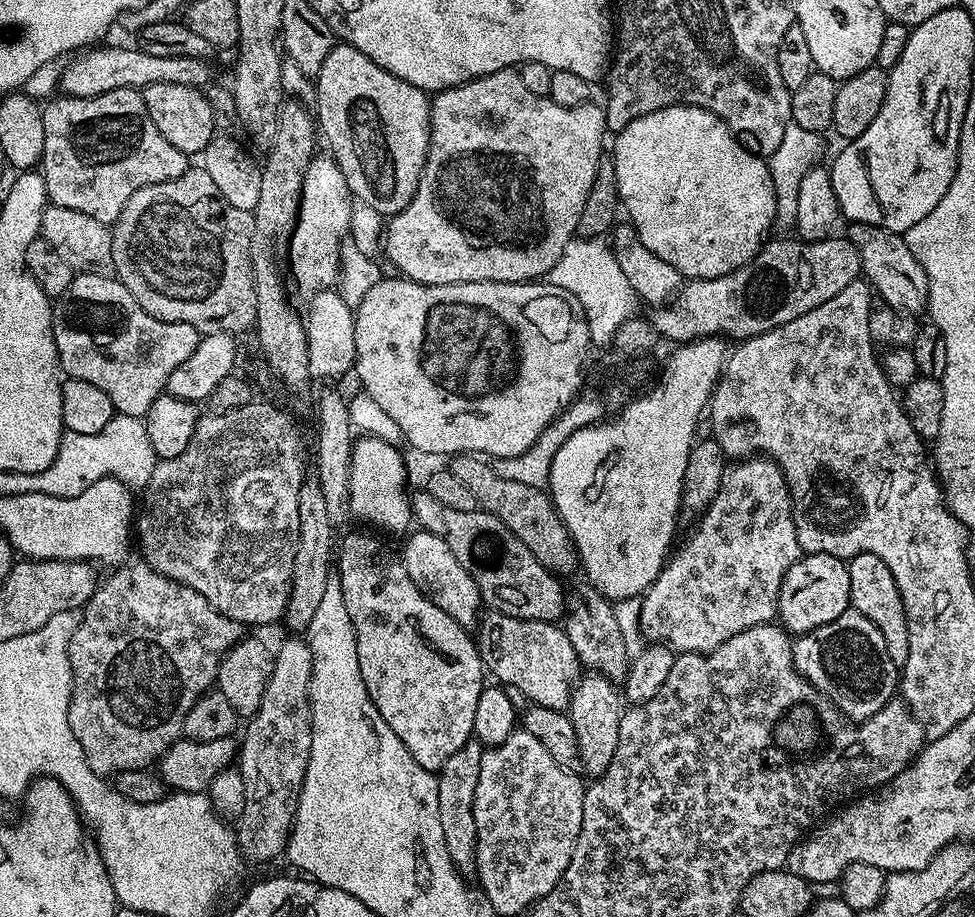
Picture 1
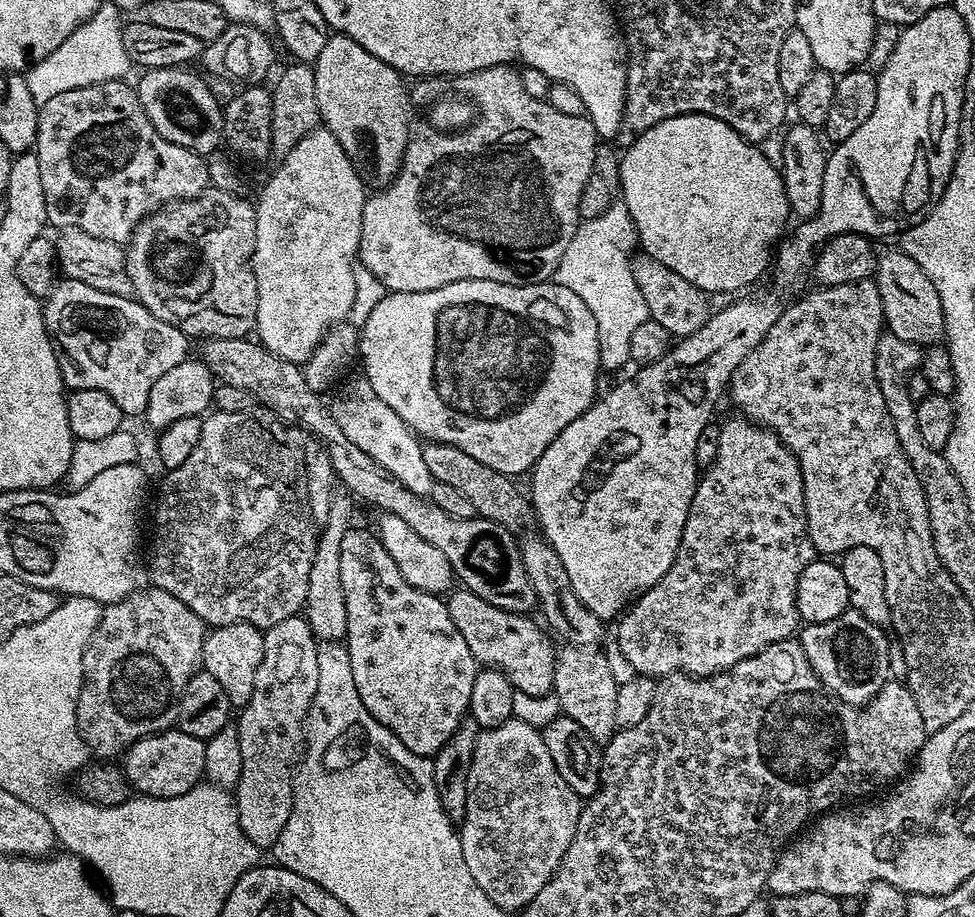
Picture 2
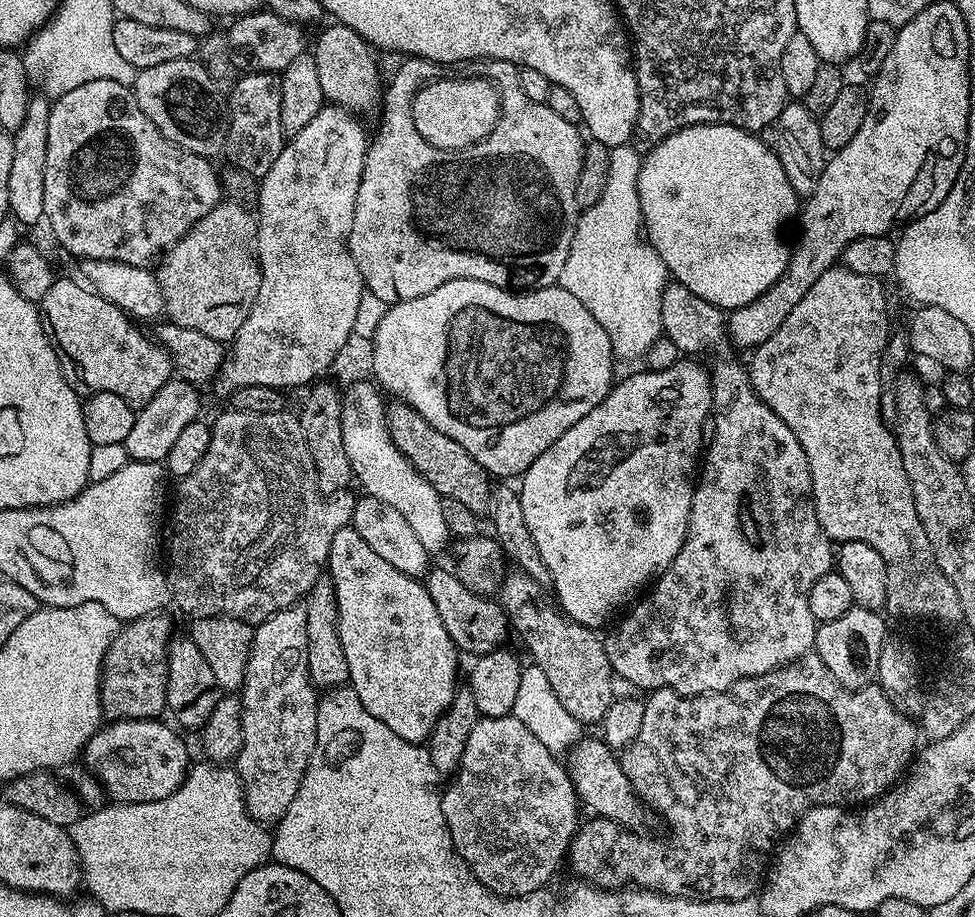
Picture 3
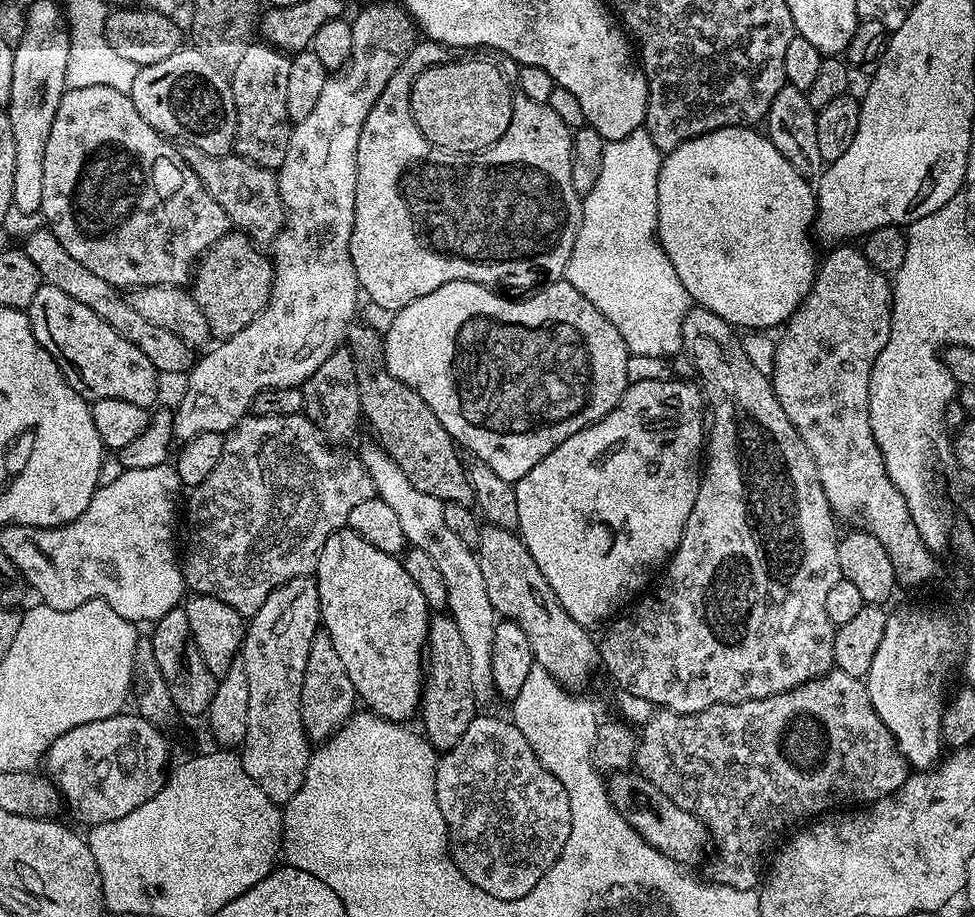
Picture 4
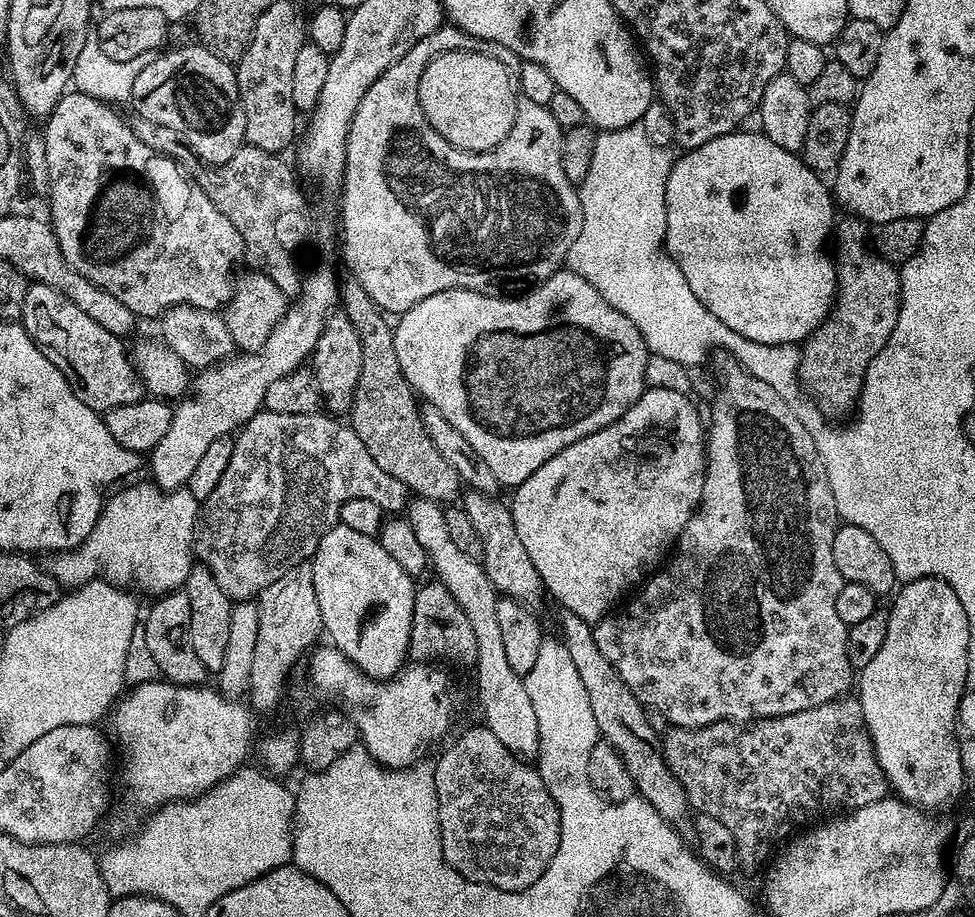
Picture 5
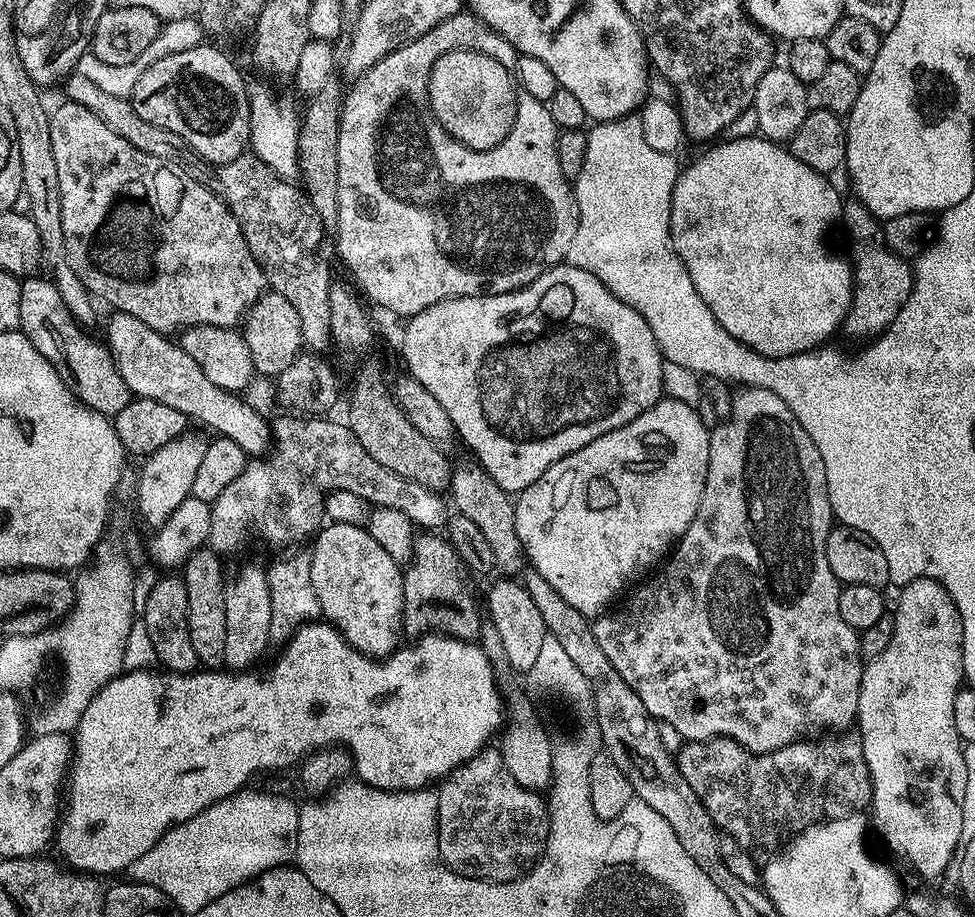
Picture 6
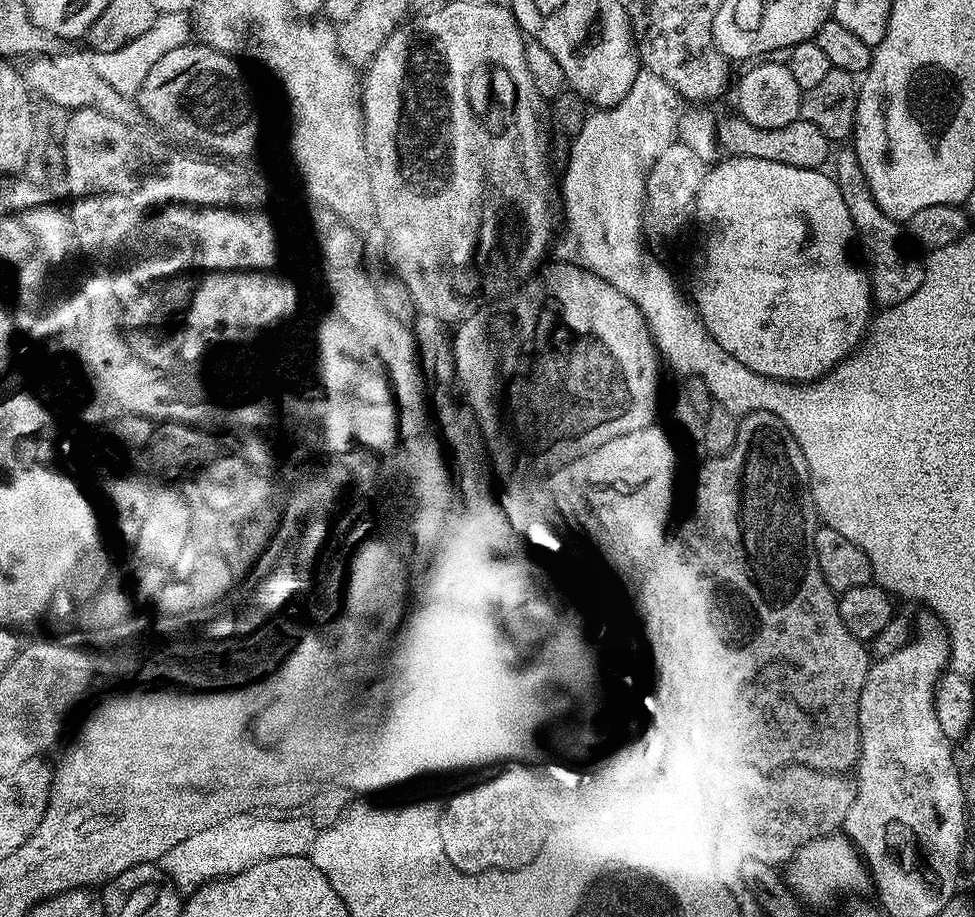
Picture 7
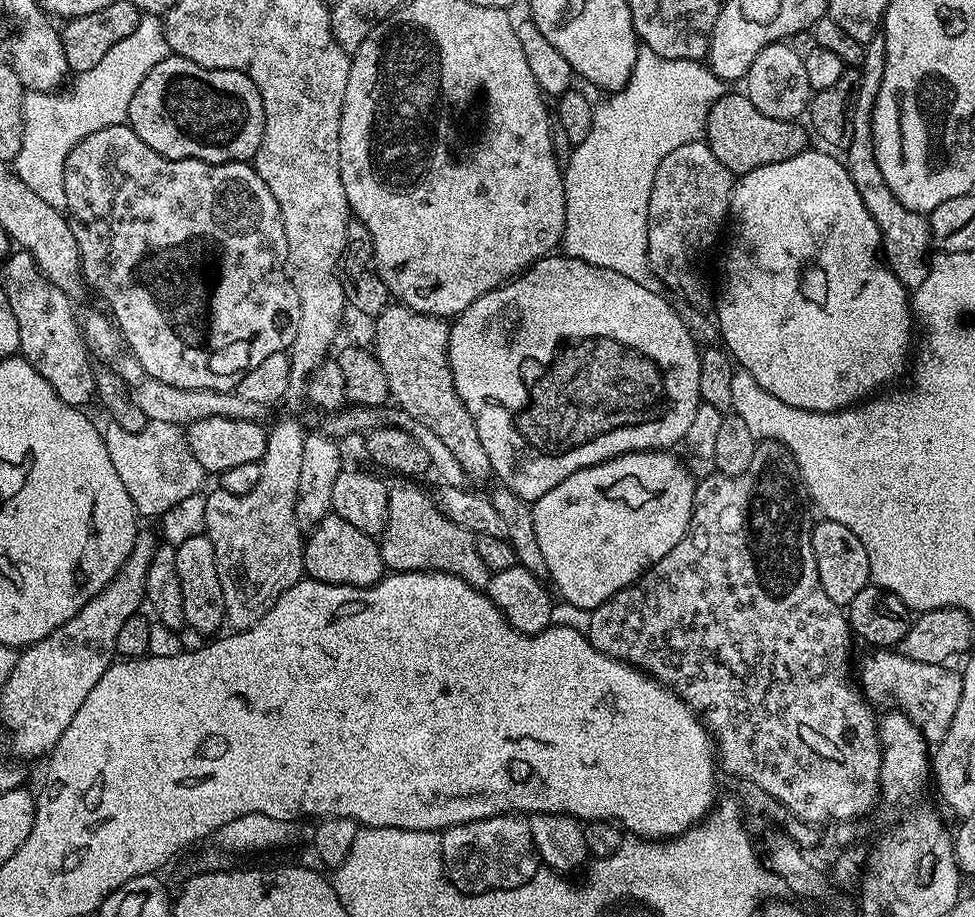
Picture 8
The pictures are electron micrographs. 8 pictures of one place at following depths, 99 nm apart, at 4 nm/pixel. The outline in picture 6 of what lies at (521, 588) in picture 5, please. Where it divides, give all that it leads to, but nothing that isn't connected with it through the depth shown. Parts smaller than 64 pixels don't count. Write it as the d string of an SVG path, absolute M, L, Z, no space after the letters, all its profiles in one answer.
M469 462L469 464L456 464L452 470L452 482L450 485L451 503L455 511L461 516L470 518L470 522L478 525L478 530L490 542L490 550L494 553L494 562L499 571L504 574L516 574L520 567L525 567L526 557L524 548L520 545L518 530L516 529L516 505L513 497L486 470L481 464Z

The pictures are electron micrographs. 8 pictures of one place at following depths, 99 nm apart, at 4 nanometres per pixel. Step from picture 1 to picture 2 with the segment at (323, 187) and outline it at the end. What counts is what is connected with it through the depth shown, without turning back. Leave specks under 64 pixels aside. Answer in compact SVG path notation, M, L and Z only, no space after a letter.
M318 126L310 134L306 134L306 138L302 138L302 142L298 142L298 146L294 146L294 150L287 152L279 163L276 173L265 182L260 197L255 197L254 200L256 205L256 237L254 238L252 269L254 270L254 278L258 282L258 314L256 315L254 332L259 343L263 344L266 350L270 350L275 356L286 362L303 366L315 354L315 350L324 336L337 324L347 321L350 306L354 306L354 270L358 263L360 250L366 184L356 167L350 162L346 150L342 150L342 142L338 142L338 138L334 138L334 134L329 128L323 126Z

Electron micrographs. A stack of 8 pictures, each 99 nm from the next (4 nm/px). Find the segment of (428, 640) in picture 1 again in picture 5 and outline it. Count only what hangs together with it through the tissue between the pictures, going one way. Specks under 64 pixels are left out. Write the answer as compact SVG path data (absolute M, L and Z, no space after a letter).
M339 522L324 535L322 542L318 542L318 550L313 554L310 563L314 574L314 595L318 597L318 610L322 614L324 623L323 631L332 639L329 640L331 647L336 648L349 662L358 666L358 670L362 670L370 678L391 680L401 668L405 667L406 661L409 659L408 647L410 646L410 630L414 622L414 598L417 590L413 577L409 576L406 570L402 570L402 566L398 566L398 562L394 562L394 558L390 558L390 554L386 554L386 550L382 550L377 537L358 534L358 530L350 530L350 526Z

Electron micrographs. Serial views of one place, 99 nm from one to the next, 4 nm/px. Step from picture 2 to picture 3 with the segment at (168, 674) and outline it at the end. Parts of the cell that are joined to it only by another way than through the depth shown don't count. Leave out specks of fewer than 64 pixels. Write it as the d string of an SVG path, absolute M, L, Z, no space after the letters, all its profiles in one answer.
M164 614L127 621L117 631L100 669L100 710L109 721L150 720L165 711L168 646L173 639L172 624Z

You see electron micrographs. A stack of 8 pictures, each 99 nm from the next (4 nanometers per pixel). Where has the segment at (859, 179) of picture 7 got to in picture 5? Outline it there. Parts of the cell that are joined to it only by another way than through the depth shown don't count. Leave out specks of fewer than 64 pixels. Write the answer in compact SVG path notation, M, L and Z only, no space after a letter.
M844 214L837 219L834 225L836 303L802 344L800 386L828 418L844 418L855 409L866 370L874 354L890 343L894 322L898 322L900 273L897 265L884 260L874 250L868 231L868 221L858 216Z

